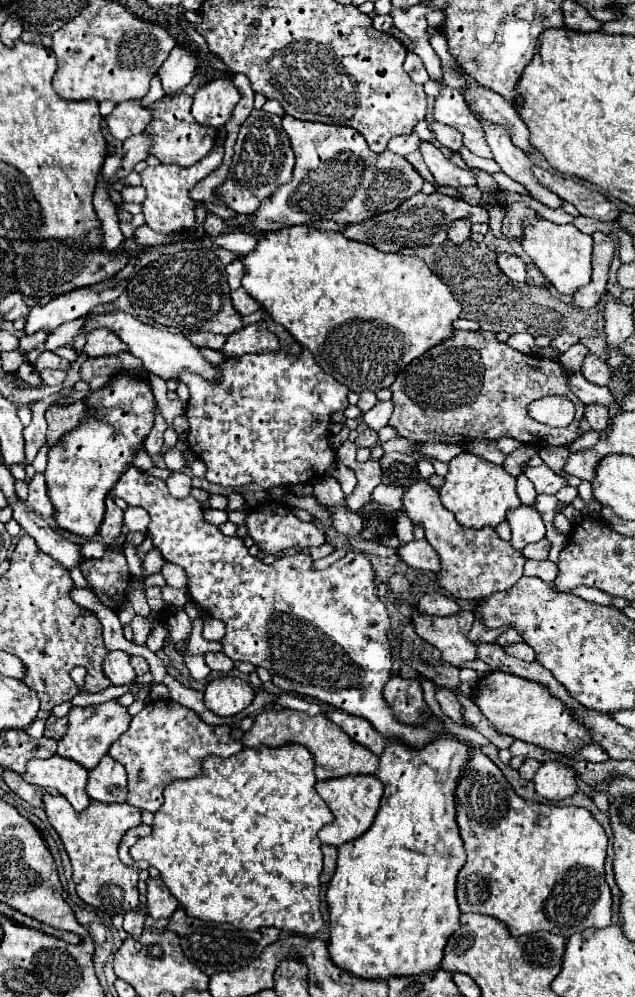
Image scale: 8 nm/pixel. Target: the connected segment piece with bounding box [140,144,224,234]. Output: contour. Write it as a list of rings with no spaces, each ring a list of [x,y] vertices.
[[[220,144],[214,146],[214,150],[210,150],[210,154],[206,158],[202,158],[202,162],[194,164],[192,168],[180,168],[174,164],[160,164],[160,166],[146,166],[140,172],[142,178],[142,186],[148,190],[148,197],[142,203],[142,214],[146,216],[146,224],[162,234],[172,234],[172,232],[182,232],[186,228],[190,228],[194,224],[194,204],[188,198],[188,190],[200,182],[202,178],[206,178],[214,168],[218,168],[222,164],[224,158],[224,148]]]

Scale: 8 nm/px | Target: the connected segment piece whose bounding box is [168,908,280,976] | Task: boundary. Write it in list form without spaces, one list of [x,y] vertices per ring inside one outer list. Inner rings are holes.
[[[178,908],[170,916],[168,928],[178,934],[180,946],[182,946],[186,958],[190,958],[190,962],[194,962],[194,966],[198,966],[208,976],[212,976],[216,972],[234,972],[234,970],[248,966],[254,958],[258,958],[262,954],[262,950],[266,946],[274,944],[280,934],[280,930],[276,930],[276,928],[260,928],[260,930],[250,932],[250,930],[238,930],[230,924],[202,922],[202,920],[196,920],[196,918],[190,918],[188,914],[184,914],[184,908]]]

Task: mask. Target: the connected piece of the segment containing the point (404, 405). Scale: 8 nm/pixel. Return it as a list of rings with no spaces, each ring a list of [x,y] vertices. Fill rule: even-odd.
[[[454,330],[450,338],[446,338],[446,340],[440,342],[440,344],[436,344],[434,348],[430,348],[428,352],[424,352],[422,356],[418,356],[414,362],[410,362],[402,372],[398,372],[396,380],[394,380],[392,386],[390,386],[394,412],[392,412],[390,420],[388,420],[388,424],[396,430],[398,436],[408,438],[408,440],[412,440],[412,442],[444,442],[444,444],[446,444],[446,442],[470,442],[470,440],[476,440],[476,438],[500,440],[500,438],[504,438],[504,436],[510,436],[510,438],[514,438],[514,440],[522,442],[522,444],[530,444],[530,446],[536,446],[536,448],[544,448],[544,446],[568,446],[568,444],[572,444],[572,442],[578,438],[578,424],[580,424],[582,414],[584,414],[584,404],[570,392],[566,378],[568,378],[568,374],[566,374],[564,366],[562,366],[558,360],[538,358],[538,356],[526,356],[526,354],[522,354],[522,352],[518,352],[518,350],[512,350],[508,344],[498,342],[496,336],[494,336],[494,332],[482,332],[482,330],[478,330],[478,332],[464,332],[464,330]],[[544,396],[564,396],[564,398],[568,398],[568,400],[574,402],[574,406],[576,406],[576,416],[574,416],[574,420],[572,420],[566,428],[552,428],[552,426],[540,424],[540,422],[536,422],[536,420],[532,420],[532,418],[528,416],[528,412],[526,412],[528,404],[534,402],[534,400],[538,400],[538,398],[544,398]]]

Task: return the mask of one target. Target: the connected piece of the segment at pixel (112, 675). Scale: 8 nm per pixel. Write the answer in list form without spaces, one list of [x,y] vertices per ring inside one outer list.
[[[110,652],[102,662],[102,670],[112,686],[130,684],[134,682],[134,676],[136,676],[134,668],[130,666],[130,656],[122,652]]]

